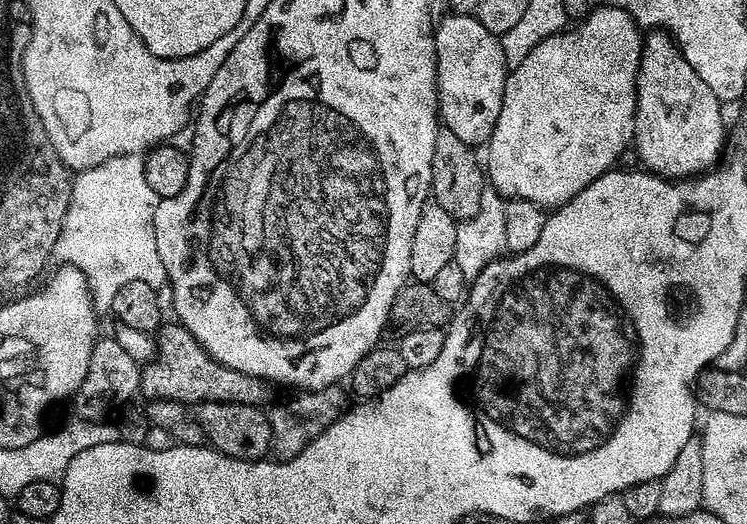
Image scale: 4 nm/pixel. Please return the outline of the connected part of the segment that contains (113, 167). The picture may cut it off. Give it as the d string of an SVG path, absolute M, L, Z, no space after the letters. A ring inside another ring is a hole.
M131 152L106 158L98 166L75 173L54 256L61 265L77 268L85 276L97 313L111 313L114 294L126 282L146 282L157 290L165 287L166 266L158 258L154 238L157 203L154 190L146 183L143 155Z

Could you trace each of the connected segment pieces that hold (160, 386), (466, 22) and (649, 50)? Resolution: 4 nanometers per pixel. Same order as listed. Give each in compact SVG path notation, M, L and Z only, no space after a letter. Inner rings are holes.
M178 322L165 323L155 337L155 356L143 365L140 392L149 401L169 400L183 406L204 402L234 402L235 404L267 405L269 385L256 376L247 376L228 366L222 366Z
M452 12L448 16L439 17L435 25L436 34L436 102L438 105L438 120L443 127L450 130L450 134L469 146L487 145L492 137L494 126L498 122L498 114L502 110L504 87L508 81L510 71L508 63L504 61L500 36L486 30L482 22L473 16L463 16L461 12Z
M652 30L644 36L644 49L640 55L640 69L636 75L636 117L632 123L631 143L634 145L634 156L641 160L647 171L655 172L657 176L665 178L691 178L711 167L722 156L720 143L725 143L726 128L720 117L722 101L716 97L690 70L686 58L682 58L676 41L660 30Z

